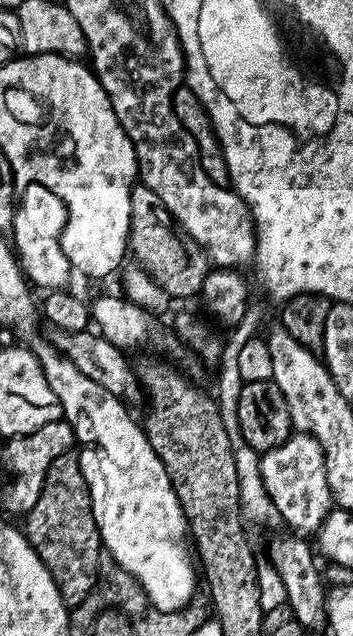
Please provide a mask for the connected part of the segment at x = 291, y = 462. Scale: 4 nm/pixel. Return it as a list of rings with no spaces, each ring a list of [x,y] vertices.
[[[295,432],[284,444],[261,454],[260,475],[274,504],[275,514],[283,517],[298,535],[314,535],[322,528],[332,508],[332,494],[326,474],[326,452],[316,438]]]

